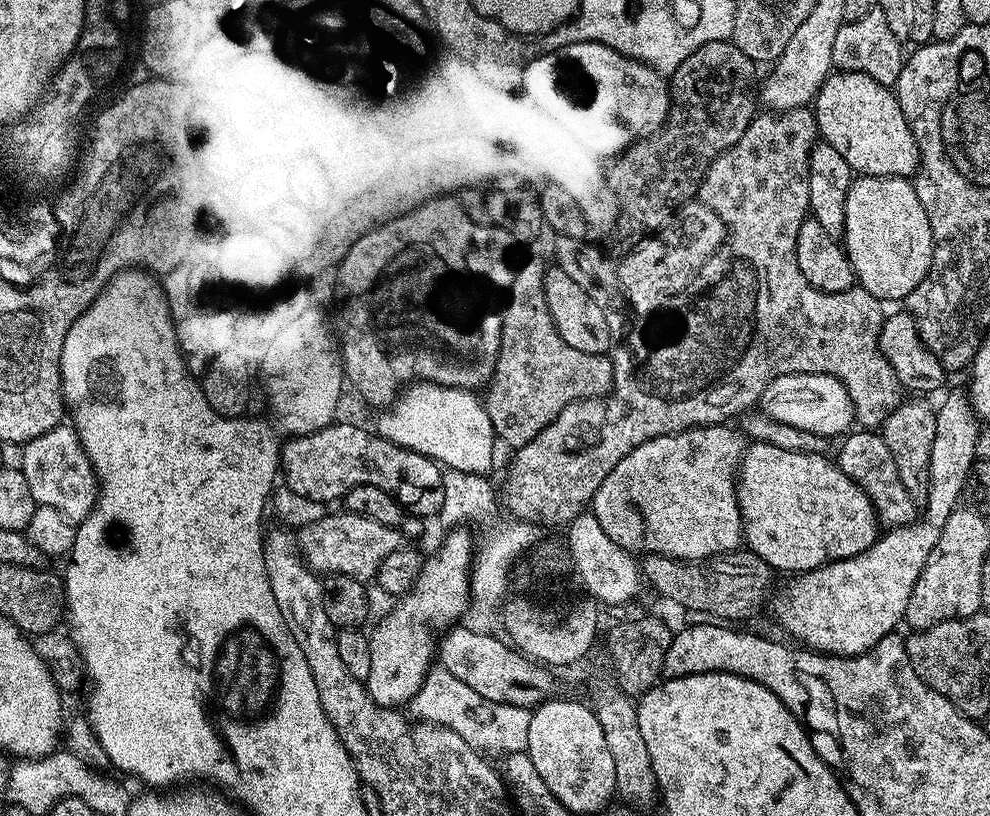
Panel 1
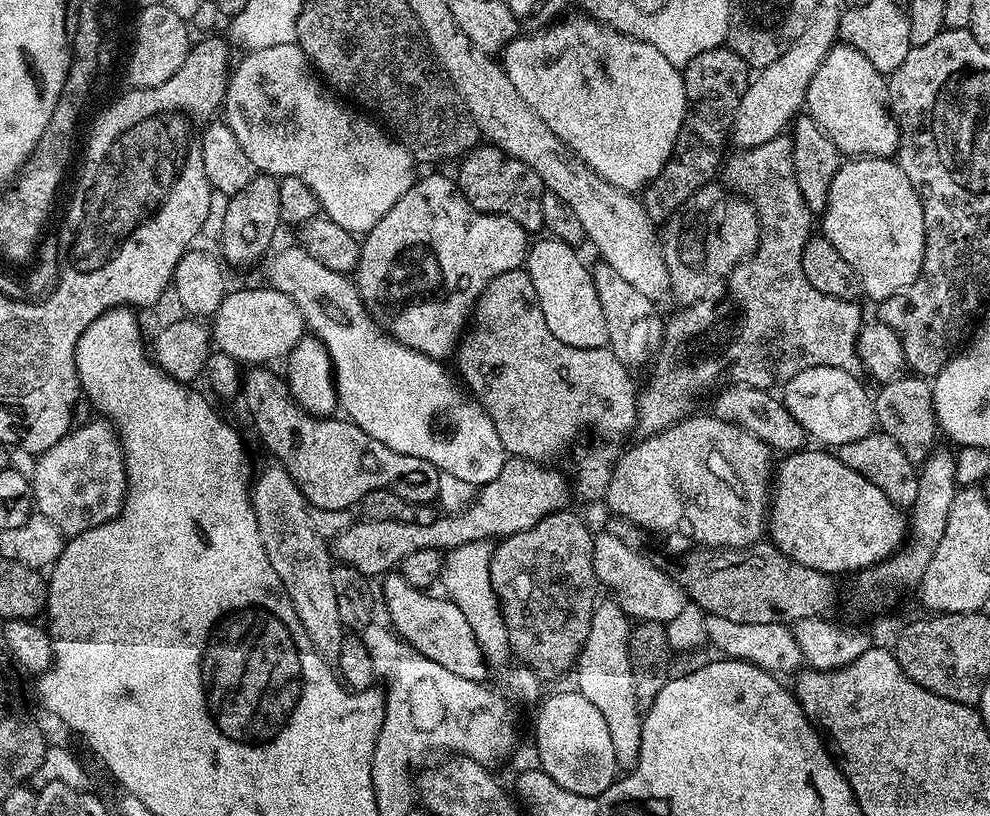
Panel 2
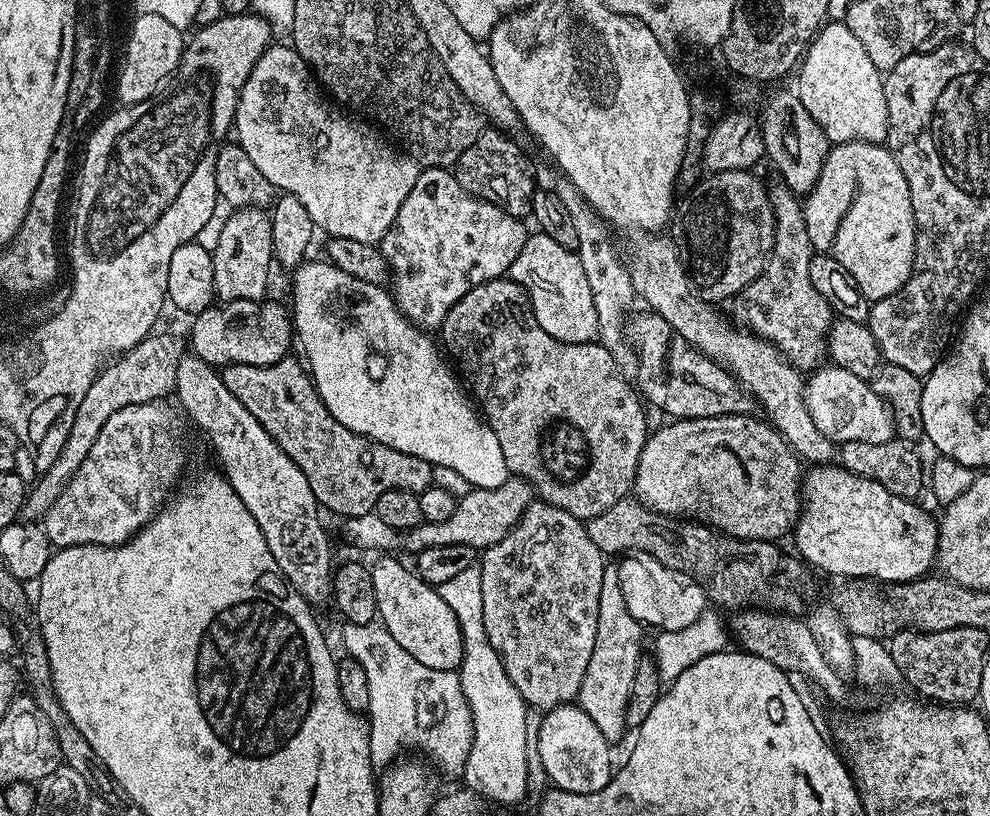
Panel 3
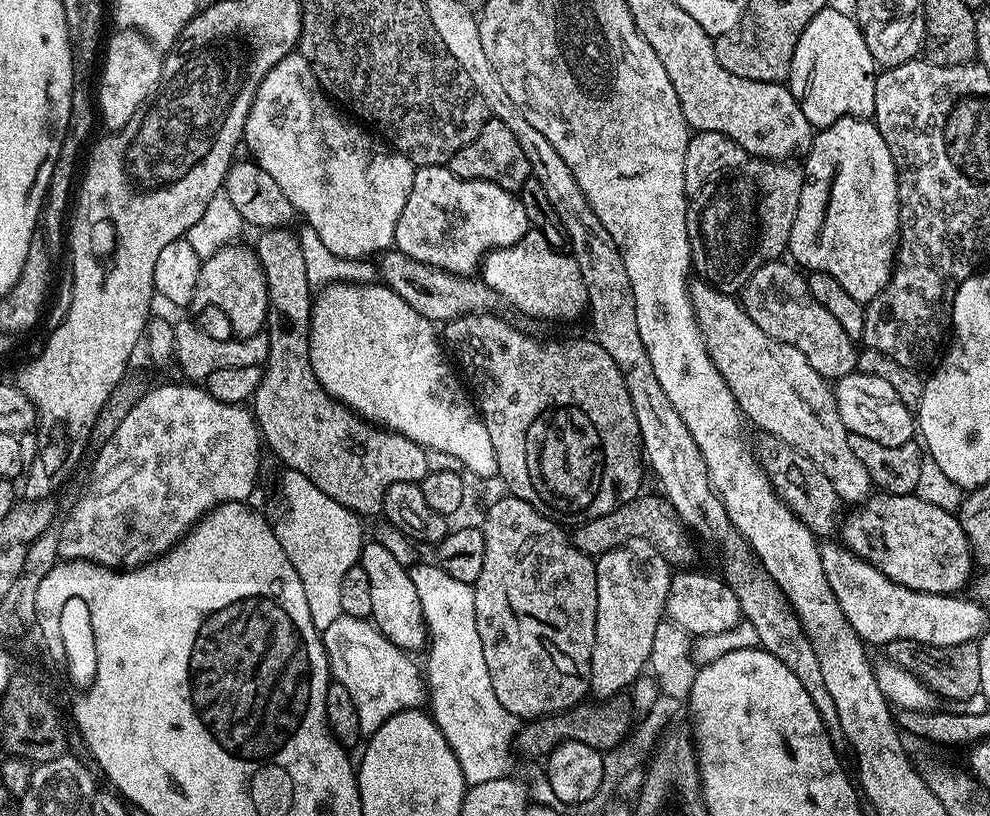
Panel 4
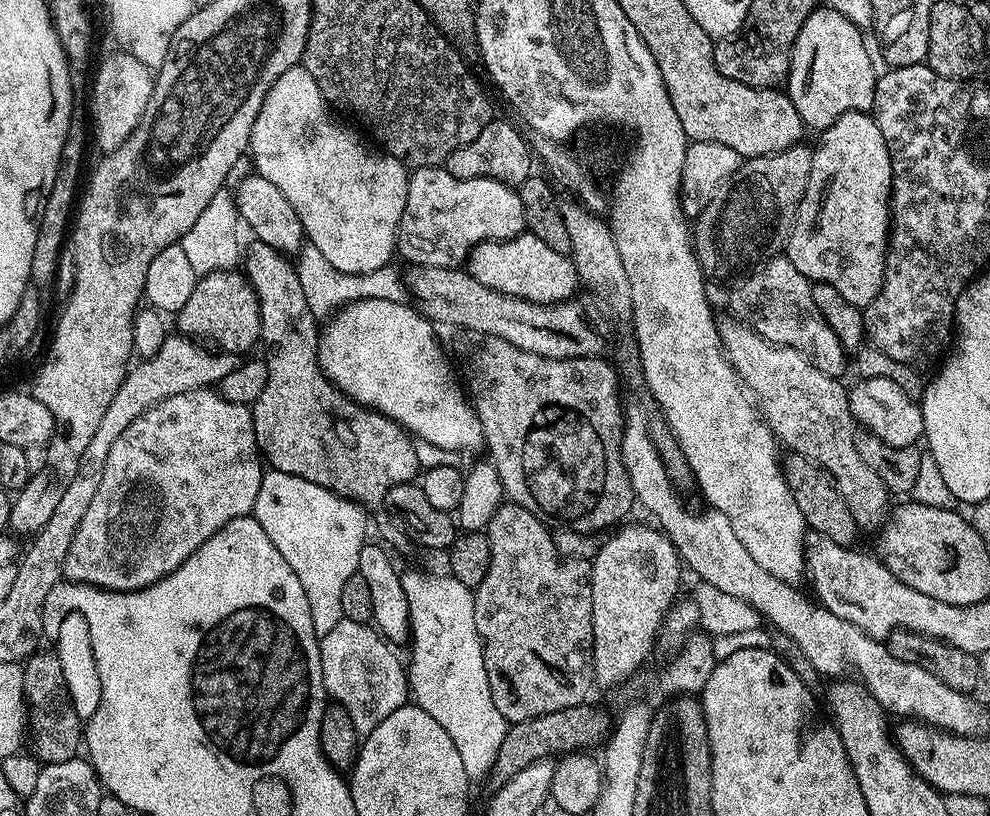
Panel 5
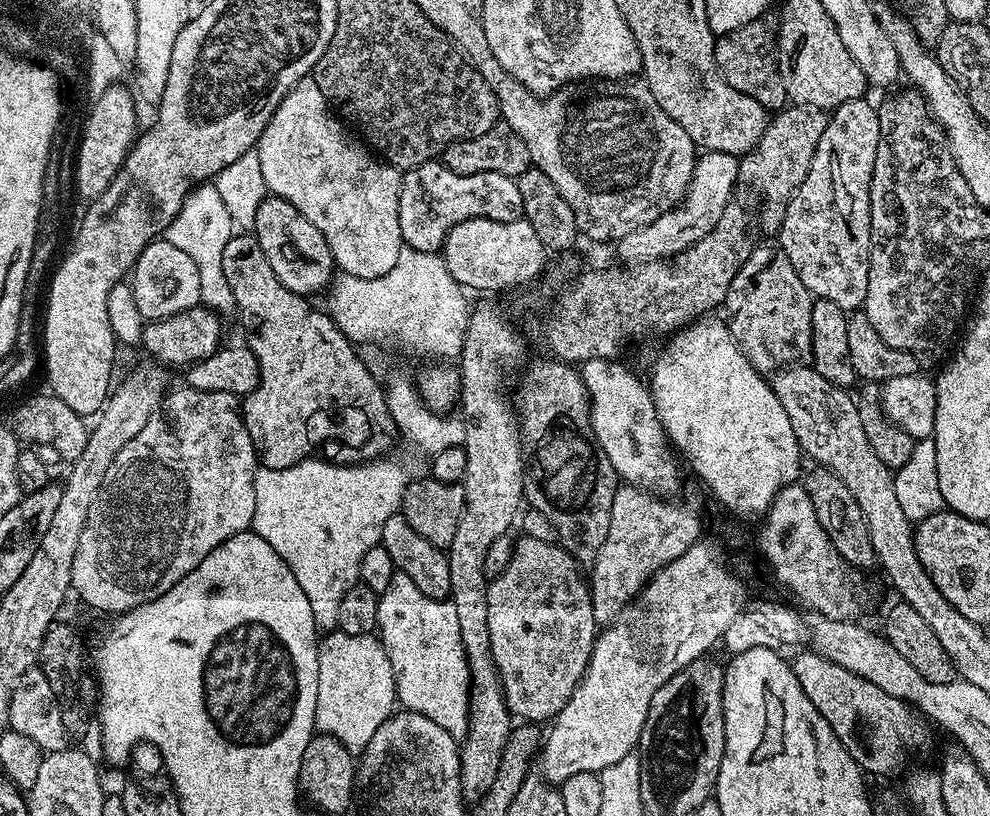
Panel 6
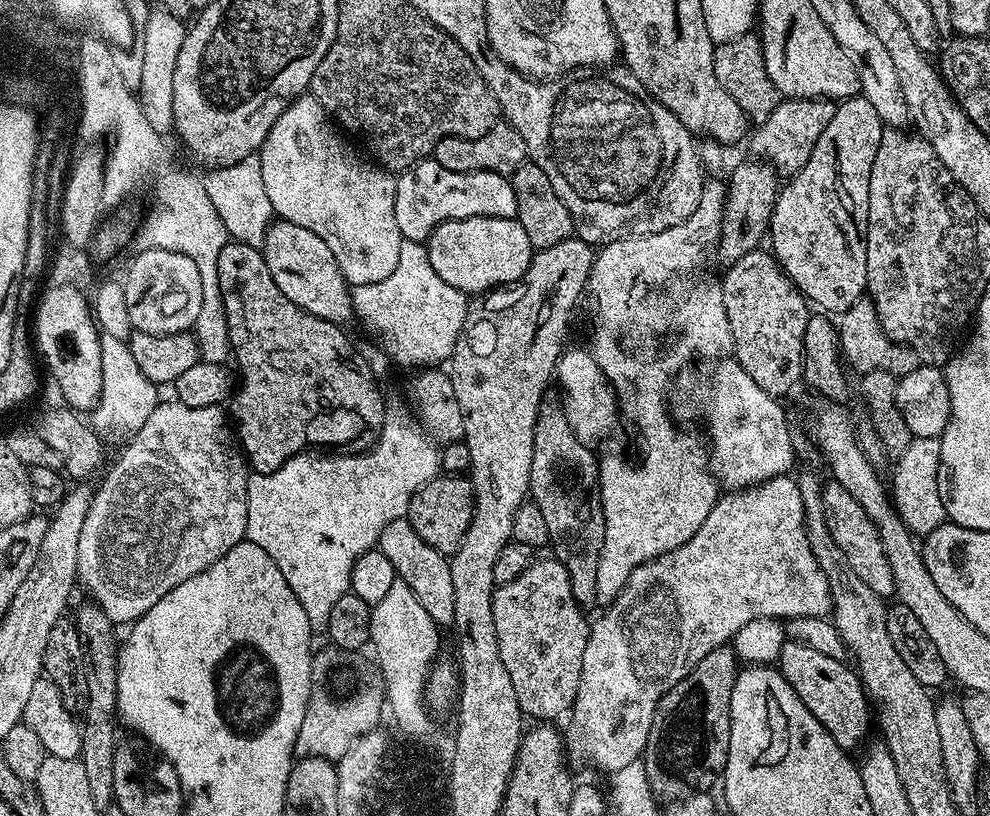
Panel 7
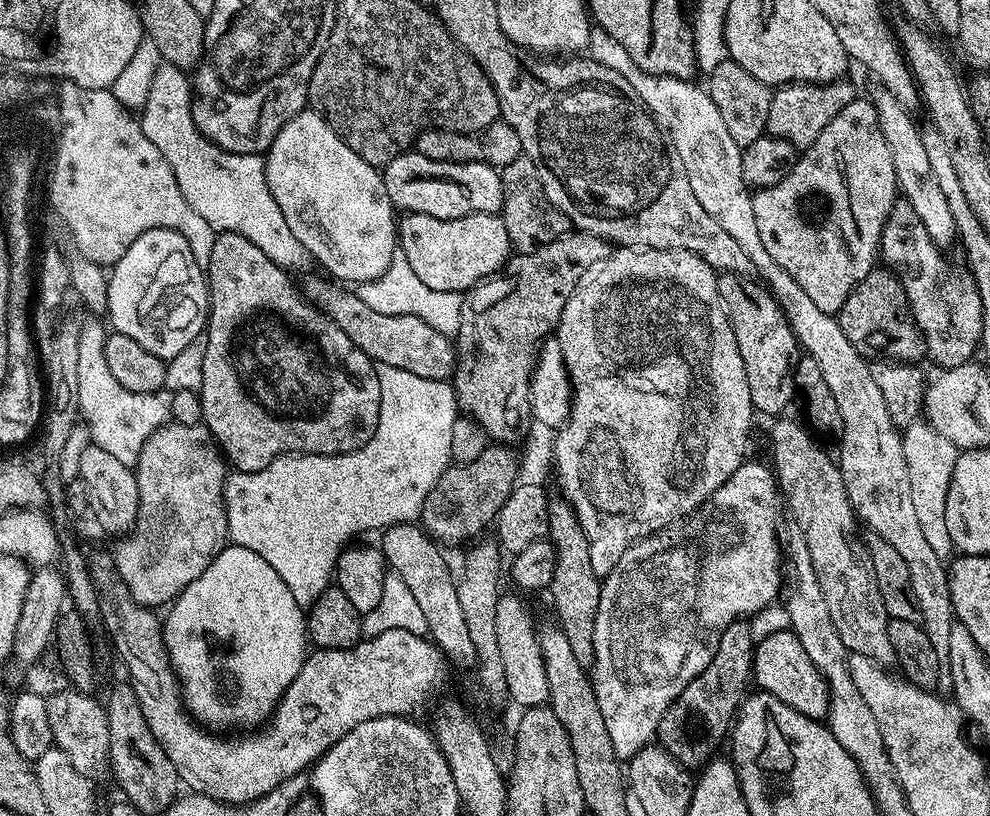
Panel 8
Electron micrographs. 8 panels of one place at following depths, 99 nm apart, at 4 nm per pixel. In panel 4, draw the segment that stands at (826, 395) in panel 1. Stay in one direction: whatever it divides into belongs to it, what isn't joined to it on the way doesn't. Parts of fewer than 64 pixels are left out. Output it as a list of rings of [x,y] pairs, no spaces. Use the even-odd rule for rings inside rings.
[[[859,370],[843,376],[834,384],[837,412],[841,415],[842,422],[851,434],[862,434],[862,438],[870,438],[874,442],[882,442],[882,446],[902,446],[906,441],[913,439],[914,436],[914,412],[907,408],[898,398],[898,390],[886,382],[886,378],[872,376],[869,372]]]

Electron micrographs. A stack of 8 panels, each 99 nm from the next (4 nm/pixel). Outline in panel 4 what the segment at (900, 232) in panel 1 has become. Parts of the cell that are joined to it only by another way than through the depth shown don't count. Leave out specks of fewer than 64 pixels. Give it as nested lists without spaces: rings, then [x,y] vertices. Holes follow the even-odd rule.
[[[843,116],[842,119],[834,122],[829,128],[819,129],[813,135],[812,142],[808,145],[804,158],[800,197],[798,198],[798,214],[794,214],[794,226],[790,230],[787,251],[790,256],[792,252],[793,258],[791,257],[791,259],[801,269],[808,268],[807,270],[830,274],[839,282],[842,290],[846,290],[846,294],[850,294],[850,298],[854,298],[859,304],[867,305],[868,301],[874,299],[890,282],[900,246],[900,183],[896,180],[896,167],[894,166],[894,158],[890,154],[890,146],[886,146],[886,138],[882,138],[882,134],[871,119],[858,116]]]

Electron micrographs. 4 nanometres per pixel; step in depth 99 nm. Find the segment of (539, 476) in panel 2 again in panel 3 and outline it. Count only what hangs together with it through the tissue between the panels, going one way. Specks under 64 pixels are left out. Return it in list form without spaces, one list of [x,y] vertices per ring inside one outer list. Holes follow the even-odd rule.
[[[509,478],[497,489],[472,488],[457,499],[454,514],[442,522],[423,523],[407,529],[402,536],[403,551],[415,554],[430,550],[430,546],[470,546],[483,550],[497,544],[522,518],[522,514],[534,503],[531,484],[519,478]]]

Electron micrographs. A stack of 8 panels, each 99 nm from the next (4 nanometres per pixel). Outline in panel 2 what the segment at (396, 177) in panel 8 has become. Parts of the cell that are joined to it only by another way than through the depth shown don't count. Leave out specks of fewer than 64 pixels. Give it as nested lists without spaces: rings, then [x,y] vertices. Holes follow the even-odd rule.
[[[421,175],[413,183],[410,190],[406,190],[406,194],[402,194],[402,198],[398,198],[398,202],[394,202],[391,210],[363,237],[360,245],[360,261],[354,273],[354,283],[356,289],[360,291],[364,306],[368,309],[373,321],[381,329],[386,330],[387,335],[392,336],[398,342],[402,342],[407,348],[413,348],[422,354],[434,357],[435,360],[443,361],[444,356],[451,357],[455,353],[470,321],[473,319],[474,309],[487,284],[494,278],[498,278],[498,274],[506,274],[525,263],[530,247],[530,236],[522,226],[518,226],[518,222],[514,222],[510,218],[474,210],[474,206],[470,206],[470,202],[466,202],[466,198],[460,192],[460,188],[451,175],[423,176]]]

